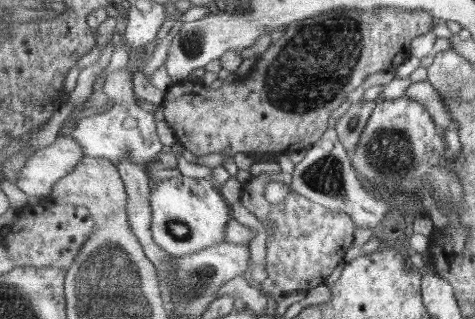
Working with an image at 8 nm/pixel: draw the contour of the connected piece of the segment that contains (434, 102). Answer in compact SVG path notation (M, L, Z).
M430 80L413 82L408 87L406 95L426 106L441 131L444 131L452 123L452 114L450 114L446 102L442 100L442 94L436 90Z

